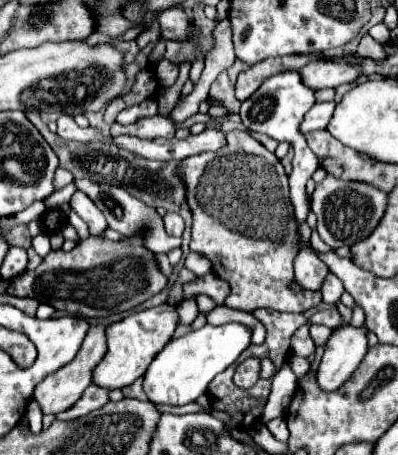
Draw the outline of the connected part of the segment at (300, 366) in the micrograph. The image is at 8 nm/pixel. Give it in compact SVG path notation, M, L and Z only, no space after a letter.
M296 355L290 357L289 363L296 377L303 377L309 371L309 367L311 367L311 363L305 357Z

